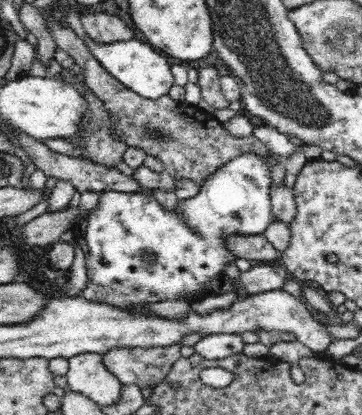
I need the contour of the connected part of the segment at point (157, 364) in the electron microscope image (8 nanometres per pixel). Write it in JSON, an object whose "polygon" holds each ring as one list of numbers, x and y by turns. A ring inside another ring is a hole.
{"polygon":[[176,344,112,348,102,354,102,363,123,385,153,389,168,376,172,365,181,357,180,348]]}

